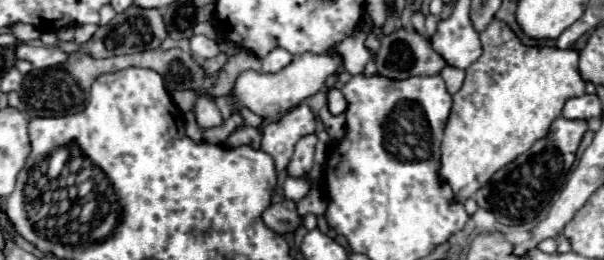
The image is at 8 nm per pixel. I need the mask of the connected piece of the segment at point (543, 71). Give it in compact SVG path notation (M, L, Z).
M497 18L481 32L481 44L483 54L465 70L465 82L461 90L453 94L453 108L441 144L441 178L449 182L459 202L471 198L497 170L527 152L537 140L545 138L551 122L561 116L563 104L569 98L583 96L587 84L579 74L579 52L575 48L561 50L553 46L525 46L521 38Z

